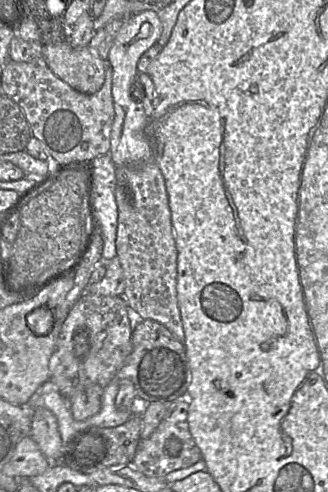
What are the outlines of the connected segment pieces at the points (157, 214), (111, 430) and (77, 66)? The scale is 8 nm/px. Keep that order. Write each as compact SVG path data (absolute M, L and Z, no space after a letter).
M153 160L136 161L116 166L115 198L118 209L116 251L120 261L125 288L123 297L138 319L151 319L164 325L184 344L185 333L177 301L177 248L171 222L164 177Z
M132 415L125 423L116 427L88 427L76 433L64 444L62 463L83 474L90 474L98 469L130 464L133 460L143 426L141 415Z
M67 41L42 45L42 57L60 80L74 90L93 94L105 80L105 60L95 55L90 47L72 47Z

